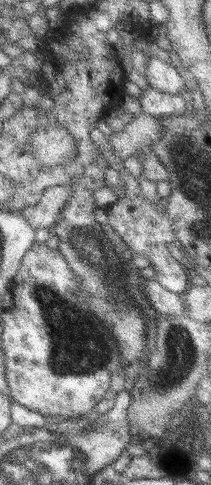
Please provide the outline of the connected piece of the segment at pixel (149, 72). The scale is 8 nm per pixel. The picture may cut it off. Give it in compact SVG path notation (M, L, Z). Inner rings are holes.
M147 57L145 59L144 77L146 85L160 92L167 94L179 94L186 81L180 77L171 65L156 59L156 57Z

